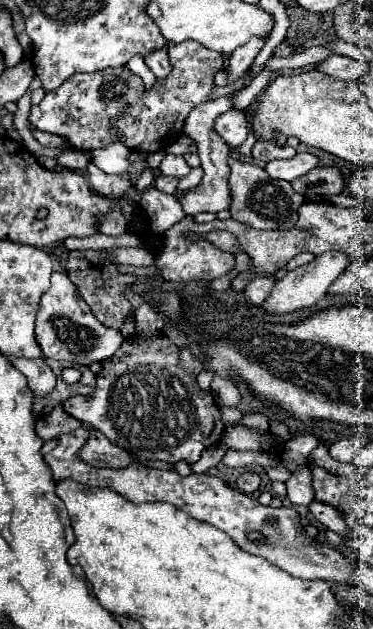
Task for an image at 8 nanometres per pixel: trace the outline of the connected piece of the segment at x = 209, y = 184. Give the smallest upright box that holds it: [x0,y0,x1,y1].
[175,93,235,215]

